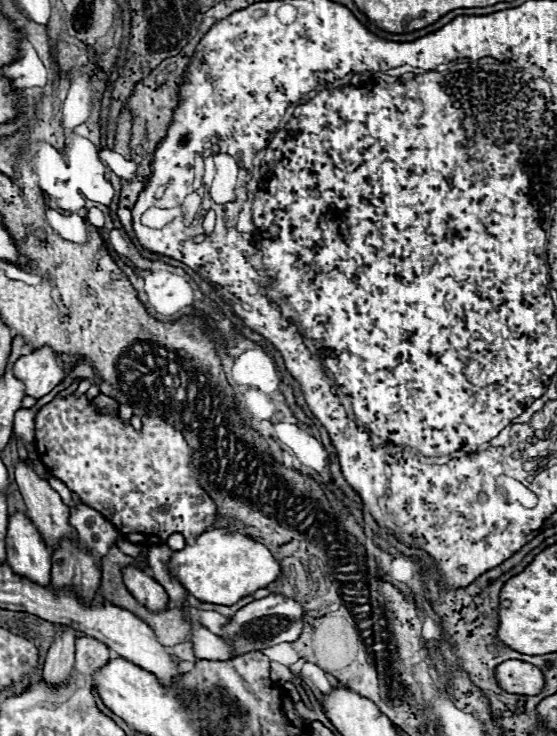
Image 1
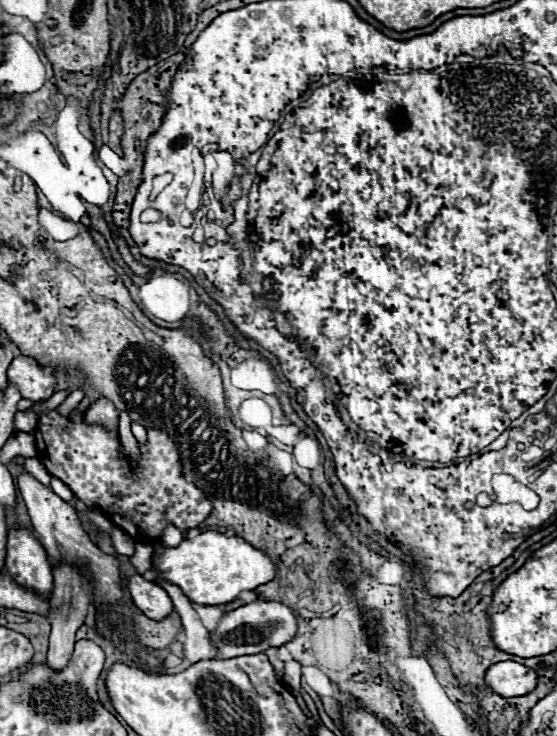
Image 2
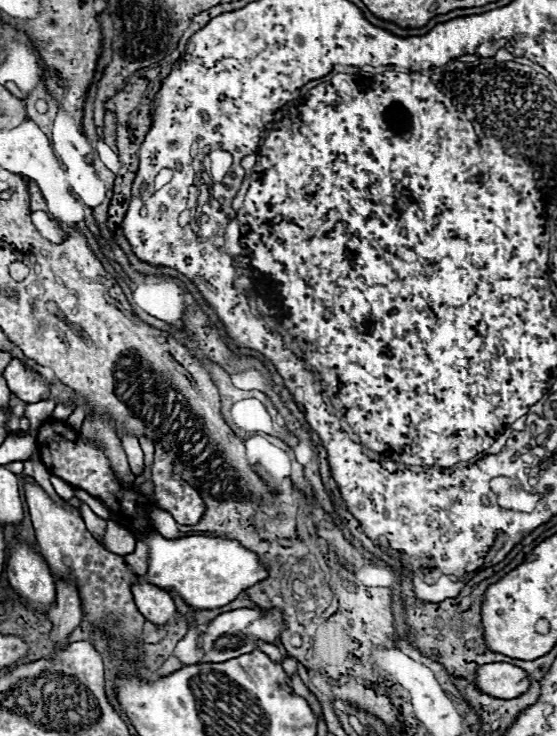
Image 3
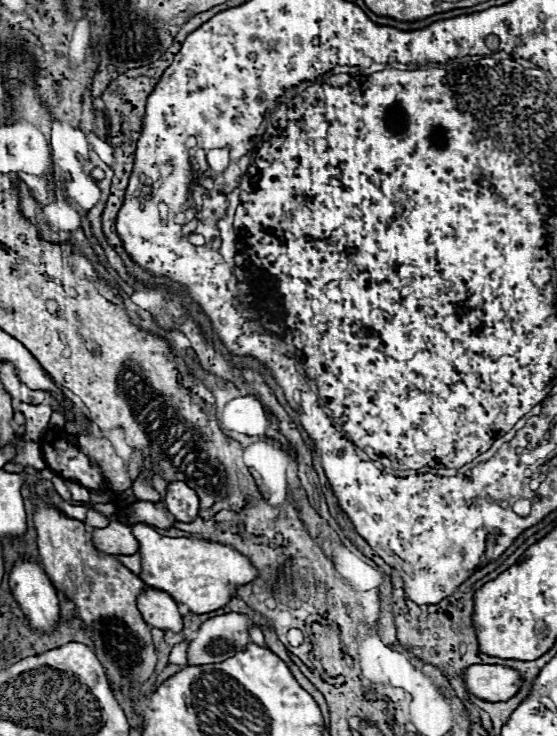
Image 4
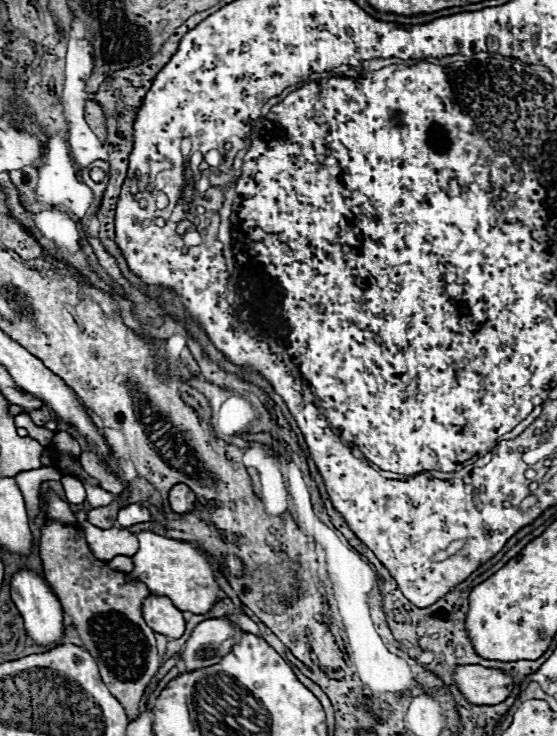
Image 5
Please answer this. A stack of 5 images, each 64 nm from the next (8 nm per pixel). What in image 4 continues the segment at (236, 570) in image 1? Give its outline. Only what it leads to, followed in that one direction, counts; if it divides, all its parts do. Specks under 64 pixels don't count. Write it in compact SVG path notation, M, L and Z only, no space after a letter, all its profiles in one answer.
M146 524L132 526L132 534L140 542L140 564L142 564L142 572L138 574L140 580L144 580L144 584L154 588L154 590L170 594L178 604L188 606L188 610L194 612L194 614L206 614L206 612L222 608L232 598L232 592L236 590L236 584L252 582L258 576L258 572L250 564L250 560L246 556L240 556L240 552L236 552L234 548L214 544L214 542L206 542L206 540L160 536L156 530L152 530Z

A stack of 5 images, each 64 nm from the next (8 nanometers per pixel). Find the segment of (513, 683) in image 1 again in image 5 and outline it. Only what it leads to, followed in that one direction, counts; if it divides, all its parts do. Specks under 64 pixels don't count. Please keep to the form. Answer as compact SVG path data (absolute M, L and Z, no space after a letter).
M478 664L456 666L452 680L462 696L476 706L494 706L508 698L514 684L506 672L484 668Z

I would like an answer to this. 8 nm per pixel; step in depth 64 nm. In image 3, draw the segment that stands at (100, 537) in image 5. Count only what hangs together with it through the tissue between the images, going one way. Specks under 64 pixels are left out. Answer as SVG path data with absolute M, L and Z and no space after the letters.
M108 520L108 528L102 536L102 542L104 542L104 548L108 552L114 552L114 554L120 554L120 556L126 556L126 554L132 554L134 552L134 546L136 546L136 536L120 526L118 522L114 520Z

